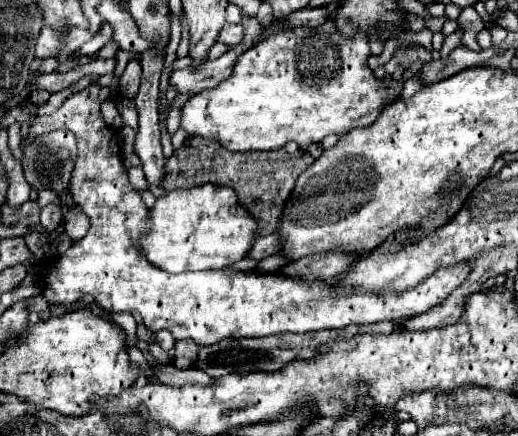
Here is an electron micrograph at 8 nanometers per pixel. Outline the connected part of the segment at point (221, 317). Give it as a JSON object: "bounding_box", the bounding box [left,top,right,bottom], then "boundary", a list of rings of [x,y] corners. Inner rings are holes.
{"bounding_box":[22,85,470,347],"boundary":[[[90,85],[90,87],[86,87],[84,91],[80,91],[80,93],[76,93],[76,95],[72,95],[70,99],[66,99],[64,103],[62,103],[62,107],[56,111],[56,113],[52,113],[52,115],[44,115],[44,117],[36,117],[36,123],[32,125],[32,129],[30,129],[30,135],[28,135],[28,139],[24,139],[24,143],[22,145],[26,145],[26,143],[30,143],[30,139],[34,139],[34,137],[38,137],[38,135],[42,135],[42,133],[50,133],[50,131],[54,131],[54,129],[68,129],[68,131],[72,131],[74,135],[76,135],[76,139],[78,139],[78,161],[76,161],[76,167],[74,167],[74,173],[72,173],[72,187],[70,187],[70,195],[74,197],[74,201],[78,203],[78,207],[90,217],[90,231],[88,231],[88,235],[86,237],[82,237],[80,241],[76,241],[76,243],[72,243],[72,247],[66,251],[66,255],[62,255],[54,265],[46,265],[44,267],[44,273],[46,273],[46,299],[50,301],[50,303],[54,303],[54,305],[70,305],[70,303],[74,303],[74,301],[78,301],[80,299],[80,295],[86,295],[86,293],[90,293],[90,295],[94,295],[94,299],[96,299],[96,303],[104,309],[104,311],[108,311],[108,313],[120,313],[120,311],[140,311],[140,315],[142,315],[142,319],[144,319],[144,323],[146,323],[146,327],[148,329],[152,329],[154,333],[156,331],[160,331],[160,329],[168,329],[178,341],[180,339],[192,339],[194,343],[198,343],[200,347],[204,347],[204,345],[214,345],[214,343],[218,343],[218,341],[222,341],[222,339],[242,339],[242,337],[266,337],[266,335],[276,335],[276,333],[308,333],[308,331],[318,331],[318,329],[342,329],[342,327],[348,327],[348,325],[352,325],[352,323],[358,323],[358,325],[366,325],[366,323],[378,323],[378,321],[398,321],[398,319],[410,319],[410,317],[416,317],[416,315],[420,315],[420,313],[426,313],[426,311],[430,311],[432,307],[436,307],[436,305],[440,305],[454,289],[458,289],[464,281],[466,281],[466,277],[470,275],[470,263],[466,261],[466,263],[458,263],[458,265],[454,265],[454,267],[444,267],[444,269],[440,269],[440,271],[436,271],[436,273],[432,273],[430,277],[426,277],[422,283],[418,283],[416,287],[412,287],[412,289],[408,289],[408,291],[404,291],[404,293],[384,293],[384,295],[380,295],[380,293],[372,293],[372,291],[350,291],[348,295],[346,293],[340,293],[332,283],[328,283],[328,281],[312,281],[312,283],[306,283],[306,281],[302,281],[302,279],[296,279],[296,277],[290,277],[290,275],[280,275],[280,273],[266,273],[266,271],[260,271],[260,269],[252,269],[252,271],[238,271],[238,269],[218,269],[218,271],[198,271],[198,273],[182,273],[182,275],[172,275],[172,273],[166,273],[166,271],[162,271],[162,269],[158,269],[158,267],[154,267],[148,259],[146,259],[146,255],[142,253],[142,249],[140,249],[140,237],[146,233],[146,229],[150,229],[148,227],[148,221],[150,221],[150,215],[148,215],[148,207],[144,205],[144,201],[142,201],[142,195],[130,185],[130,181],[128,181],[128,169],[124,167],[124,163],[122,163],[122,149],[120,149],[120,143],[118,143],[118,133],[110,127],[110,125],[106,125],[106,121],[104,121],[104,117],[102,117],[102,113],[100,113],[100,105],[106,101],[106,99],[110,99],[112,97],[112,91],[110,91],[110,87],[102,87],[102,85]]]}

